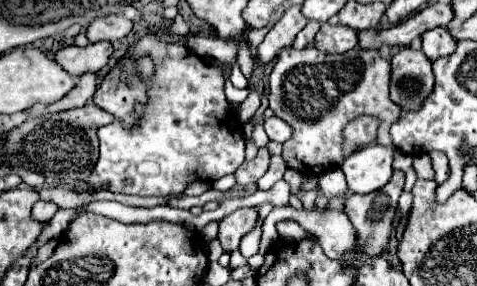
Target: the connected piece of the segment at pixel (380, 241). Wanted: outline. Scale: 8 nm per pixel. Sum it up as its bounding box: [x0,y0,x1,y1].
[345,170,405,256]

